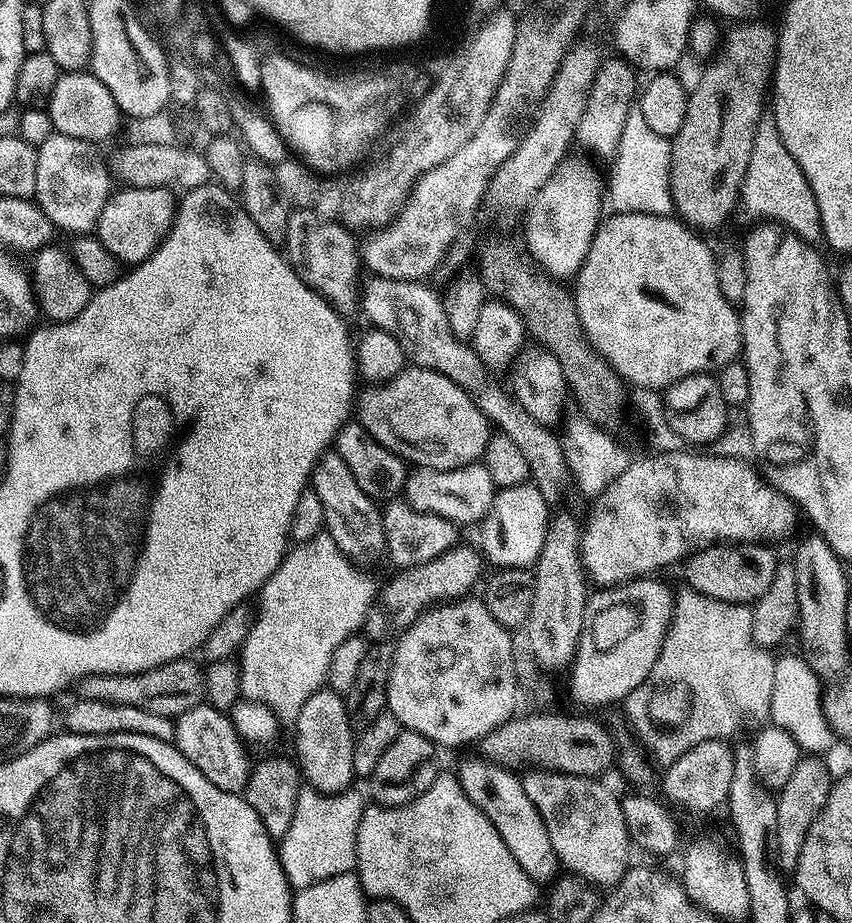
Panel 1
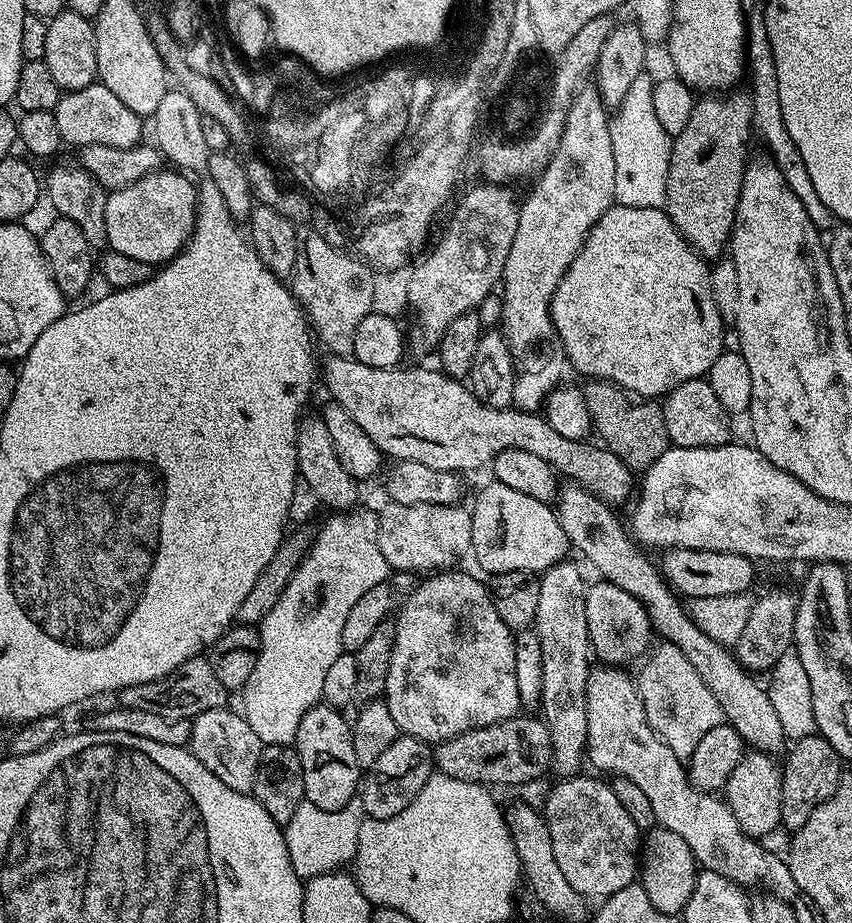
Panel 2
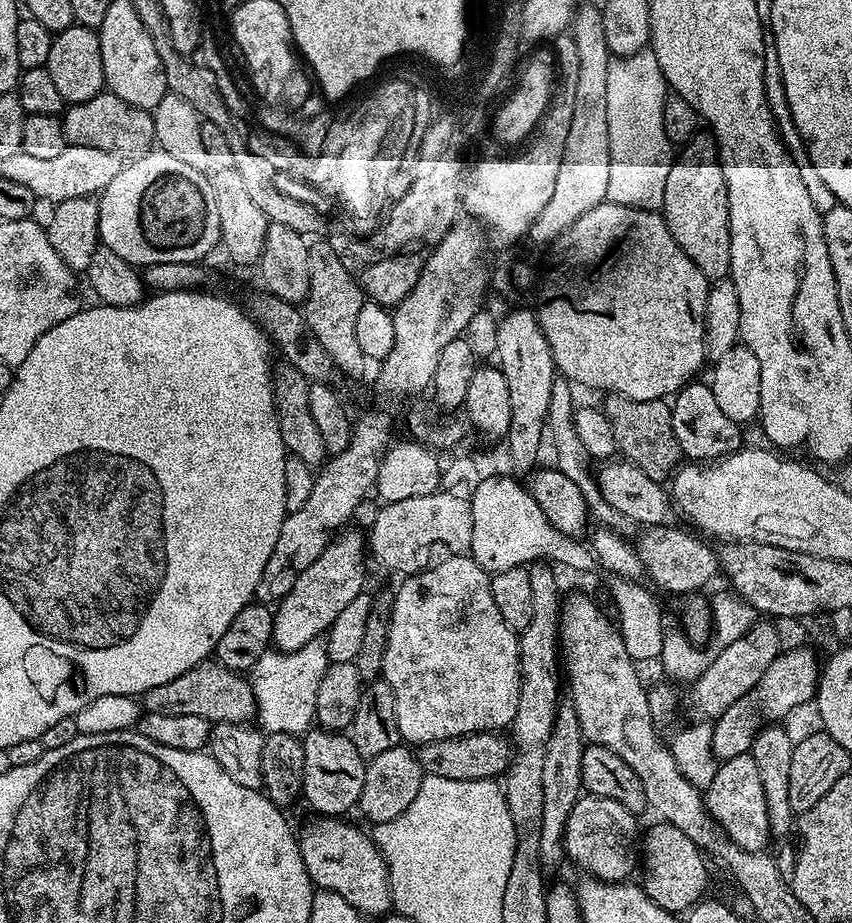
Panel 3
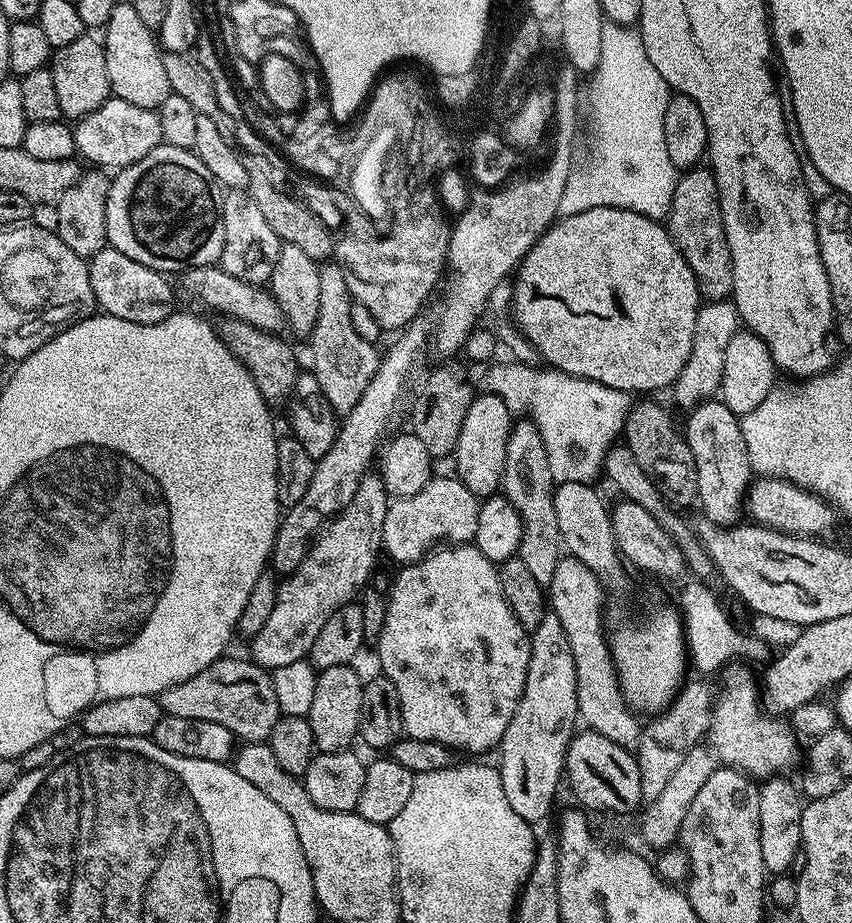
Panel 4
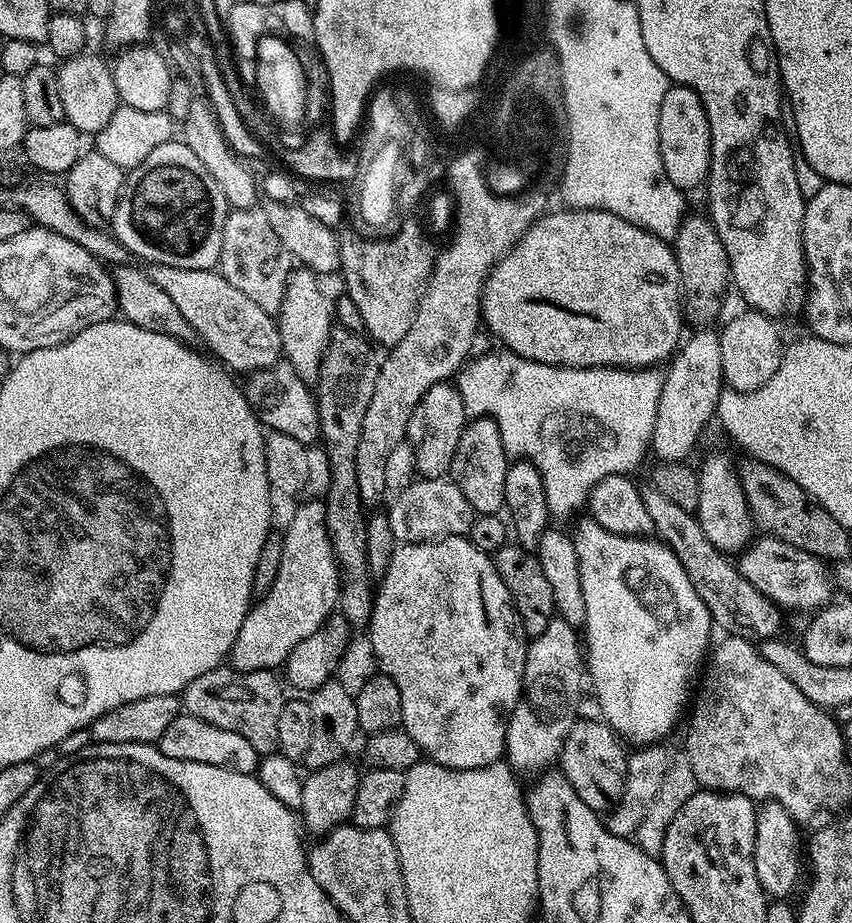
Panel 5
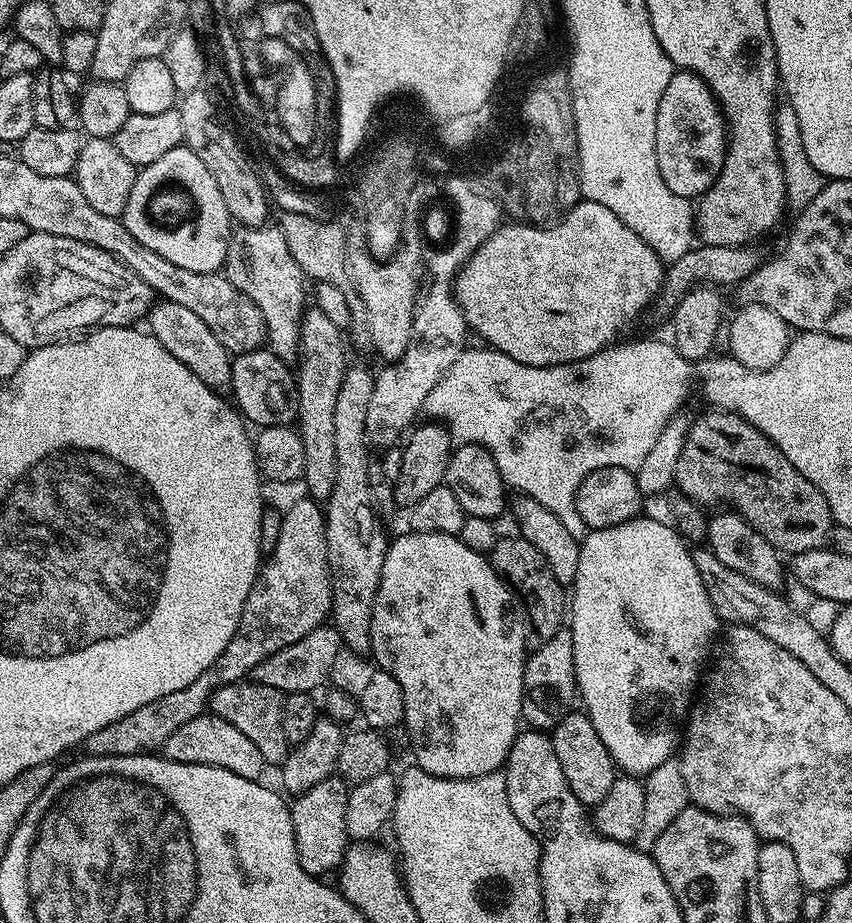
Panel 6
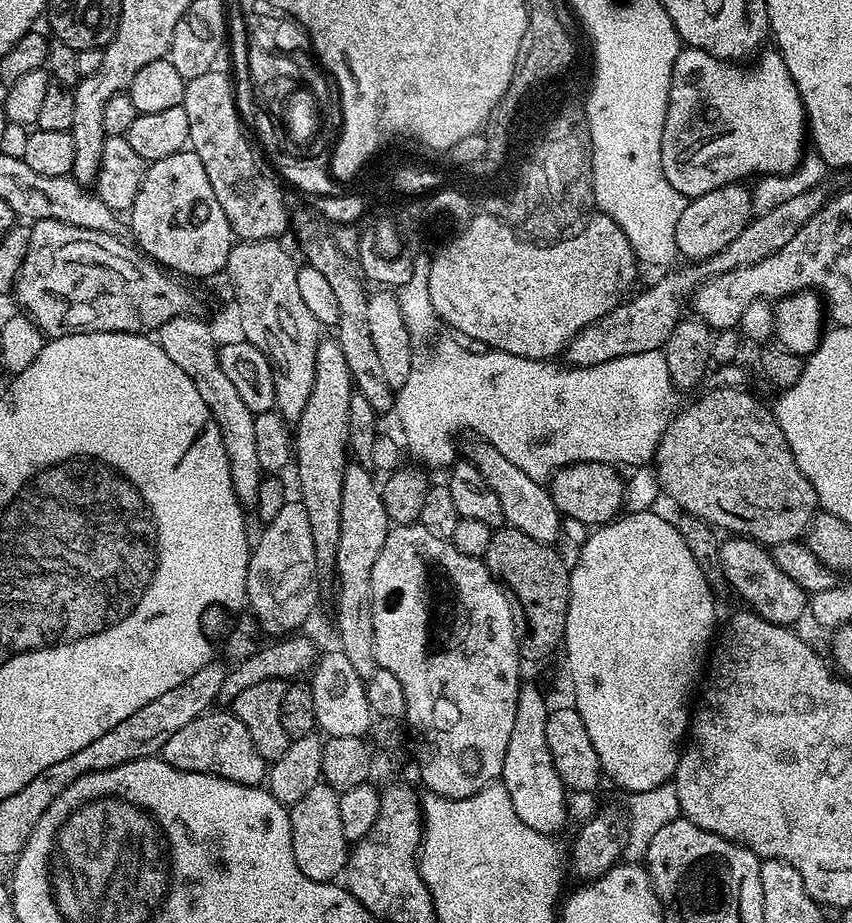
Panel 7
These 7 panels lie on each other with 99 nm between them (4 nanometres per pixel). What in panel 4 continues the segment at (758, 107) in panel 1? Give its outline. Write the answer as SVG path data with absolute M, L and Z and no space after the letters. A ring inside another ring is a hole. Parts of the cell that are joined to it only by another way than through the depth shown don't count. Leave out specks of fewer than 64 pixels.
M711 167L689 168L677 179L666 227L674 246L678 246L682 258L686 258L686 266L690 266L694 274L701 297L705 301L729 299L734 286L734 270L720 213L718 186Z

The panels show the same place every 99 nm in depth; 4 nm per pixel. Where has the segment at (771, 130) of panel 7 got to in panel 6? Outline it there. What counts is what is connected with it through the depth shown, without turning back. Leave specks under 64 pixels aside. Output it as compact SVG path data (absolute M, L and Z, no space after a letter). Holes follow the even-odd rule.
M673 71L666 90L662 90L656 119L656 153L662 182L679 196L703 197L718 178L727 149L728 125L724 122L724 110L708 83L694 72Z

